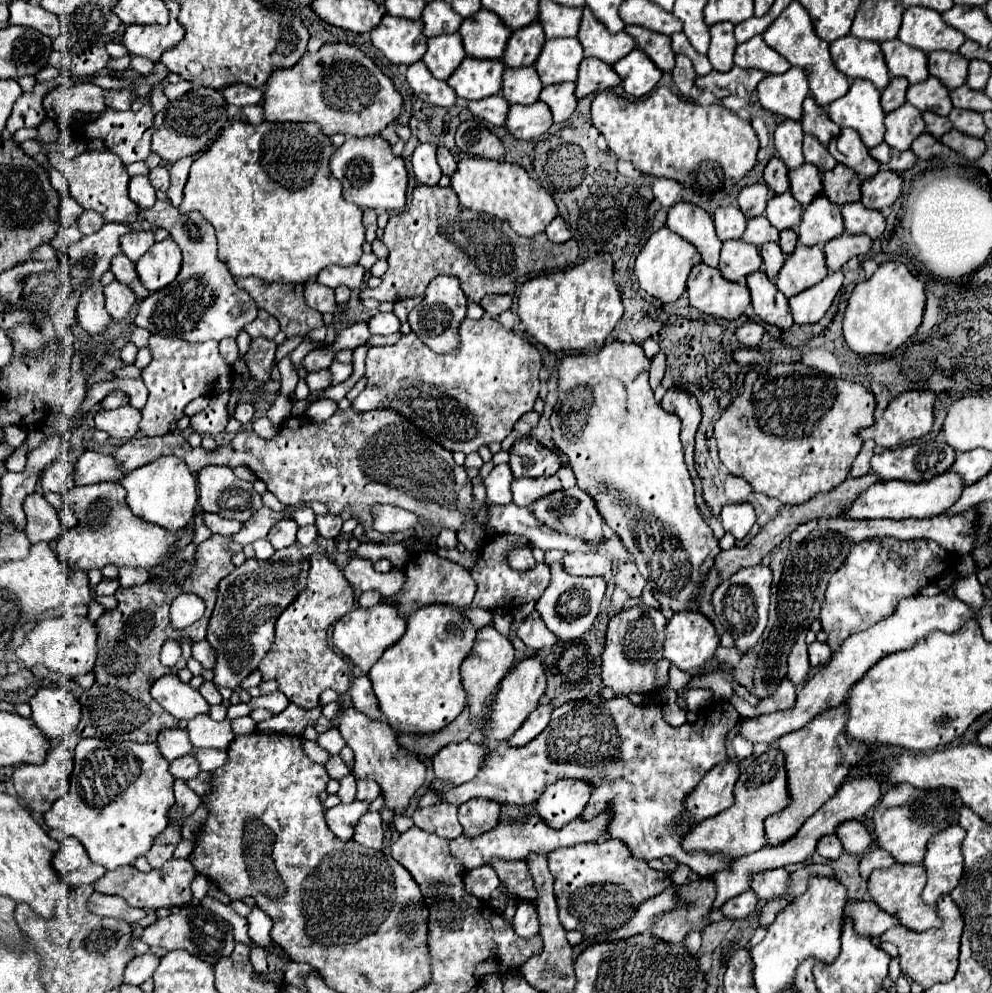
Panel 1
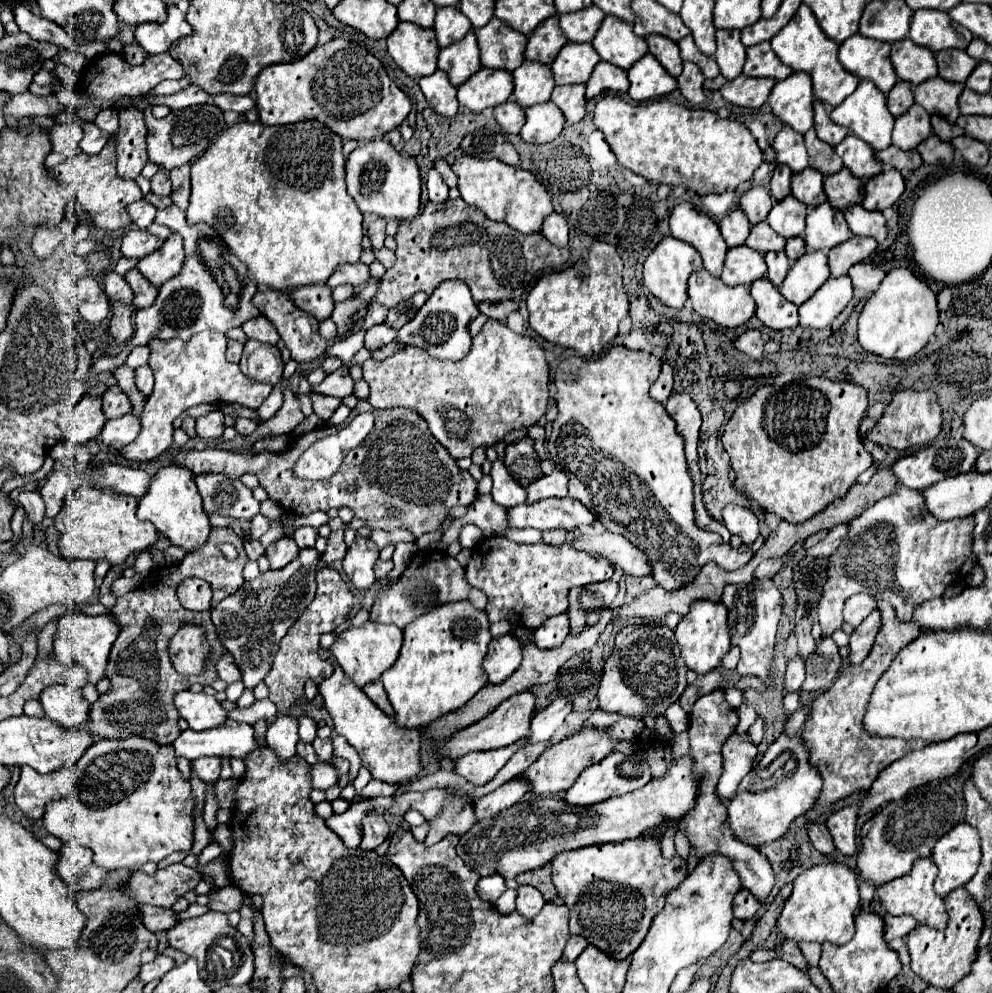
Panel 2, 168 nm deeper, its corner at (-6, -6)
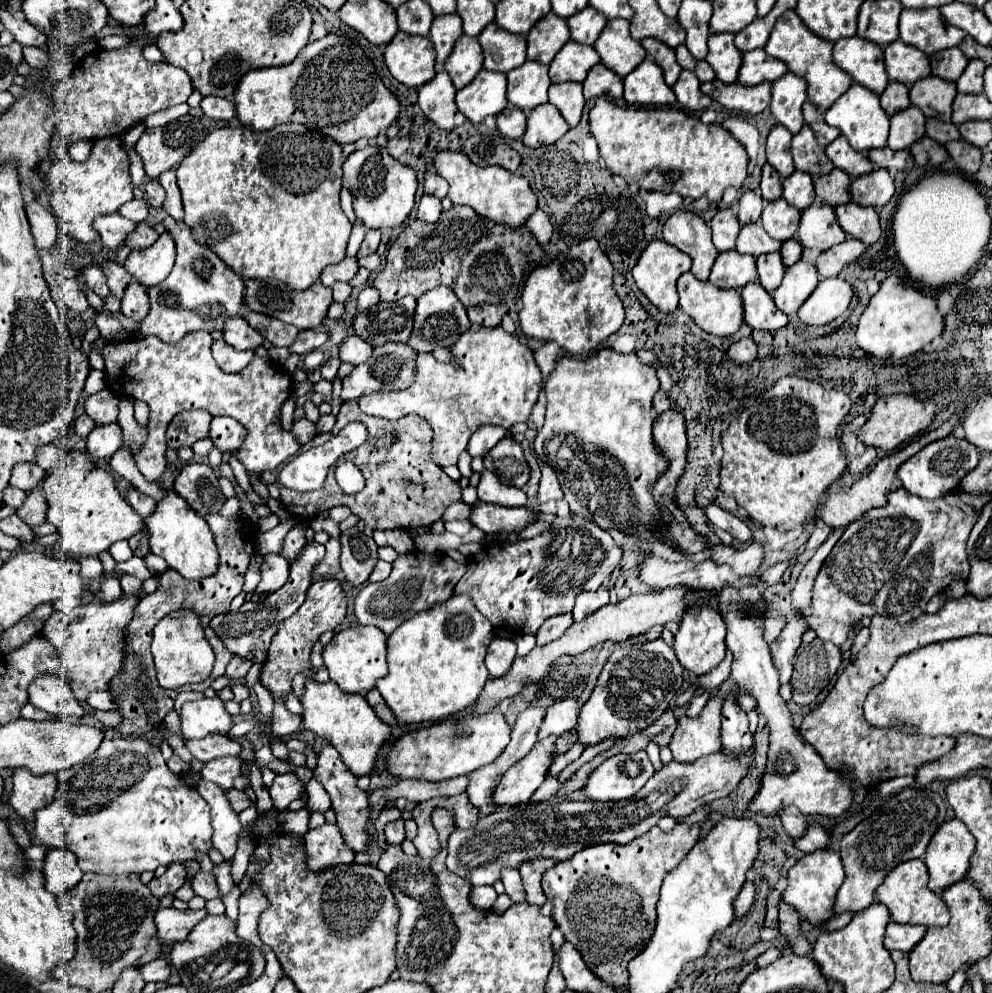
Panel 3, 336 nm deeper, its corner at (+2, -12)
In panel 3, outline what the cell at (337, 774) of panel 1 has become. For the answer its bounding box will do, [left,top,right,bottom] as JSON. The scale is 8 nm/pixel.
[270,772,304,810]

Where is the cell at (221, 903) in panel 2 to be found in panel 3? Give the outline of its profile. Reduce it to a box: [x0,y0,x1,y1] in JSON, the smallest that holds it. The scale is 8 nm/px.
[156,908,206,942]

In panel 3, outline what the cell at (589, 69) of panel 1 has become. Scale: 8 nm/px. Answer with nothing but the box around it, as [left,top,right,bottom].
[584,64,624,98]

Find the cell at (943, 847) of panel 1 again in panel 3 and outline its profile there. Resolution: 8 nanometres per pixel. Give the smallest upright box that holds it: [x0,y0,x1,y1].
[924,818,974,894]

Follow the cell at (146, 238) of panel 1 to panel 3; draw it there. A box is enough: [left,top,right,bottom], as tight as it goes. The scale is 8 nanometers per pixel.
[124,222,158,250]

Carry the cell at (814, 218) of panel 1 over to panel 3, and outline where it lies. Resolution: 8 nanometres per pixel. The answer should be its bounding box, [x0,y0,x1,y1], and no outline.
[798,204,846,250]

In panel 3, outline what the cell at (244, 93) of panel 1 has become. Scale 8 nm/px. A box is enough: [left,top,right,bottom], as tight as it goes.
[200,96,236,120]

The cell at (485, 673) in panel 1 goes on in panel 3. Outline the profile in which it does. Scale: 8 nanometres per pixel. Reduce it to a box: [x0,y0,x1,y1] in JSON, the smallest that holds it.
[486,638,516,678]

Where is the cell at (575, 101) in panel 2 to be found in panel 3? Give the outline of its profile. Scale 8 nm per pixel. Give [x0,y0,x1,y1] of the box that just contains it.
[550,82,584,128]

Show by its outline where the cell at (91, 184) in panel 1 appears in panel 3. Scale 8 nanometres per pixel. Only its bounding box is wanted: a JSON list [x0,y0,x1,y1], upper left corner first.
[44,138,132,242]

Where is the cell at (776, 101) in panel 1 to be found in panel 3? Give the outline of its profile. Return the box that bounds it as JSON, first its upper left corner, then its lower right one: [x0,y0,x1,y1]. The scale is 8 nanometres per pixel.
[770,72,806,134]

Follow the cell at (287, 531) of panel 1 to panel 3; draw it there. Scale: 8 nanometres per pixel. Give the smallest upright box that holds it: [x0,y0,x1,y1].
[256,554,290,594]

